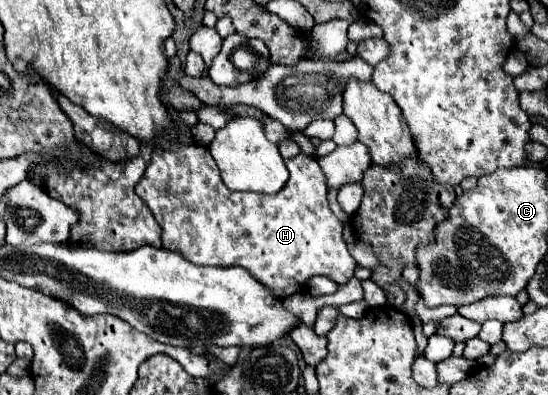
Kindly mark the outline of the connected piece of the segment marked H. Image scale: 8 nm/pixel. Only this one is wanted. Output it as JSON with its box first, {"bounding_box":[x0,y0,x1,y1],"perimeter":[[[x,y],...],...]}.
{"bounding_box":[136,145,358,299],"perimeter":[[[176,145],[174,149],[156,149],[152,161],[146,167],[142,181],[136,185],[136,195],[150,207],[156,221],[162,227],[162,247],[184,255],[188,261],[204,267],[244,267],[256,281],[266,285],[274,297],[284,299],[306,289],[306,283],[314,275],[326,275],[338,285],[348,283],[358,263],[350,255],[346,241],[342,239],[342,221],[330,211],[326,201],[326,181],[320,173],[320,165],[314,157],[298,153],[286,159],[290,179],[274,193],[234,193],[230,191],[216,169],[206,145]]]}

